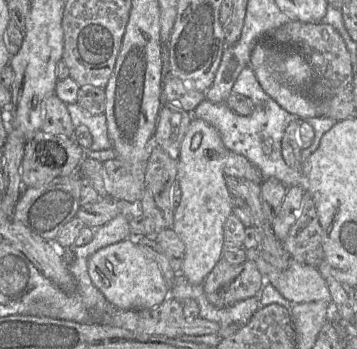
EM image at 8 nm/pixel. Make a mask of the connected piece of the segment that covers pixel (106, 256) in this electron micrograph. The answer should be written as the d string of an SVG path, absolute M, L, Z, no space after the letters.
M130 237L99 249L88 259L88 274L105 299L120 310L143 310L159 306L169 296L158 264Z

